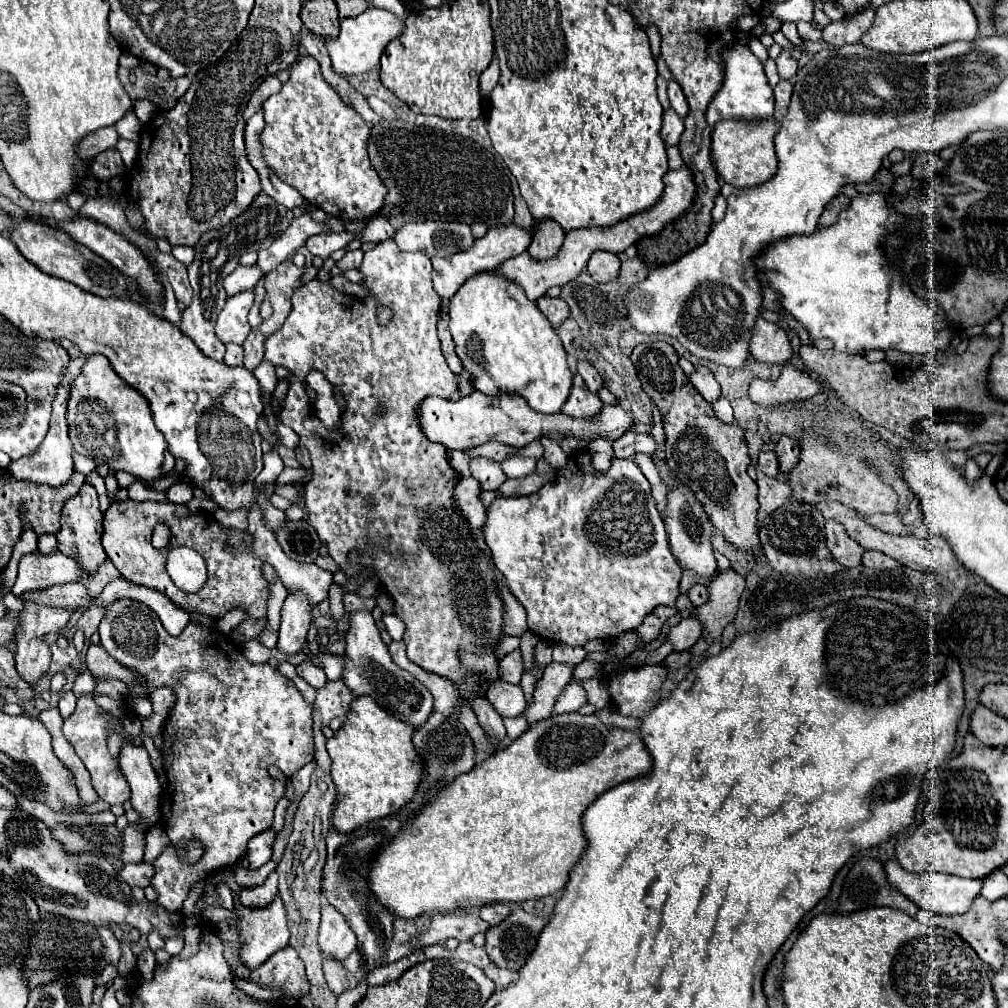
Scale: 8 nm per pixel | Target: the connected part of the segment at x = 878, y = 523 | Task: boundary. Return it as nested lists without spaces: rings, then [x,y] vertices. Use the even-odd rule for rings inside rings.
[[[871,514],[871,516],[861,516],[867,524],[891,532],[891,534],[907,534],[907,528],[901,524],[901,518],[895,514]]]

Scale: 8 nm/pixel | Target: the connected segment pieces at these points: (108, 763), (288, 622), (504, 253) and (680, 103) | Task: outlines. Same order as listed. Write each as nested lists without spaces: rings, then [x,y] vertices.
[[[91,694],[81,696],[77,700],[75,712],[65,720],[65,738],[73,744],[77,756],[83,760],[85,768],[89,770],[91,780],[93,780],[93,788],[101,800],[105,800],[111,806],[123,804],[125,800],[129,800],[127,780],[123,778],[123,774],[119,774],[117,758],[111,756],[111,752],[107,748],[107,712],[103,712],[103,714],[97,712],[97,704]]]
[[[303,592],[287,594],[281,608],[281,628],[277,648],[285,654],[295,654],[303,648],[309,624],[311,624],[311,602]]]
[[[507,224],[507,226],[497,226],[497,228],[489,228],[487,234],[483,238],[477,238],[473,242],[473,246],[469,250],[451,254],[447,258],[439,258],[439,256],[431,256],[433,262],[433,288],[439,296],[451,298],[463,284],[467,278],[479,274],[479,272],[491,272],[495,270],[501,262],[505,262],[507,258],[515,258],[519,256],[523,250],[529,248],[531,244],[531,232],[521,230],[515,224]]]
[[[669,80],[669,102],[671,102],[671,106],[675,108],[675,112],[677,112],[681,118],[687,116],[687,110],[689,110],[687,98],[685,98],[681,86],[679,86],[675,80]]]

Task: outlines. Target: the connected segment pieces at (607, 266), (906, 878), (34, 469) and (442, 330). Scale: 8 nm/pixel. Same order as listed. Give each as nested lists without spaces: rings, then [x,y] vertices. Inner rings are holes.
[[[597,250],[593,252],[593,256],[587,262],[587,270],[589,274],[597,280],[597,282],[611,282],[619,276],[619,258],[613,252],[605,252],[605,250]]]
[[[887,860],[885,872],[887,872],[887,880],[901,894],[905,894],[919,908],[925,908],[933,914],[965,914],[971,908],[973,898],[979,894],[981,886],[983,886],[983,880],[979,880],[979,878],[975,878],[975,880],[973,878],[959,878],[959,876],[941,874],[941,872],[925,872],[925,874],[907,872],[899,866],[897,860]]]
[[[77,354],[71,358],[71,364],[67,368],[67,374],[63,378],[63,384],[59,386],[57,390],[57,396],[55,396],[55,402],[53,402],[53,414],[51,414],[51,426],[49,426],[49,432],[45,436],[45,440],[41,442],[39,450],[31,456],[31,458],[21,458],[21,460],[15,460],[11,462],[9,466],[9,472],[15,476],[15,478],[23,478],[23,480],[29,480],[29,482],[35,482],[35,484],[47,484],[51,488],[59,488],[63,484],[67,484],[71,480],[71,474],[75,472],[75,464],[73,464],[73,446],[71,446],[71,440],[67,436],[67,400],[69,400],[69,390],[71,390],[71,382],[75,376],[81,374],[81,366],[85,364],[85,356],[83,354]]]
[[[441,312],[441,318],[439,318],[439,324],[437,324],[437,330],[439,330],[439,340],[441,340],[441,348],[443,348],[443,356],[451,368],[453,374],[461,374],[463,372],[463,366],[455,354],[455,344],[453,344],[453,338],[451,338],[451,332],[449,332],[449,316],[447,312]]]

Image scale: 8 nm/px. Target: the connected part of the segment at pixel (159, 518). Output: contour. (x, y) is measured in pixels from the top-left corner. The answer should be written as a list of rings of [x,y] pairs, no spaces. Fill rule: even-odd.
[[[115,500],[103,516],[103,536],[101,544],[119,568],[123,578],[133,584],[141,584],[163,592],[177,606],[187,612],[201,612],[211,618],[221,618],[225,612],[243,606],[249,618],[263,618],[267,606],[269,584],[261,576],[263,562],[251,554],[251,536],[247,532],[229,530],[215,522],[209,514],[193,514],[181,504],[171,502],[135,502],[135,500]],[[155,524],[167,524],[171,528],[171,546],[187,546],[199,552],[207,562],[207,582],[195,594],[181,592],[165,570],[167,550],[157,550],[151,546],[151,532]]]

